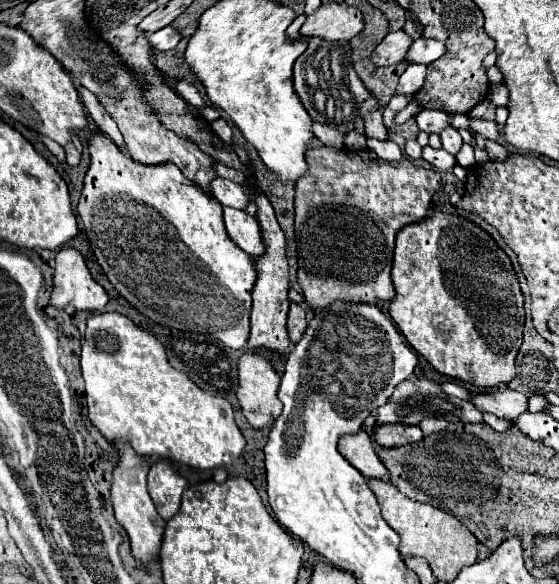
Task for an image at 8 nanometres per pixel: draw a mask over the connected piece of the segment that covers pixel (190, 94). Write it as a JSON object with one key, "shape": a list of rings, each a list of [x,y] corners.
{"shape":[[[179,81],[179,83],[177,83],[177,93],[179,93],[187,103],[195,105],[197,109],[205,107],[205,101],[203,101],[203,97],[199,95],[199,91],[197,91],[195,85],[191,85],[191,83],[187,83],[187,81]]]}

